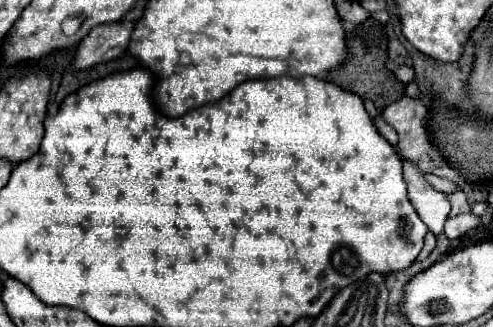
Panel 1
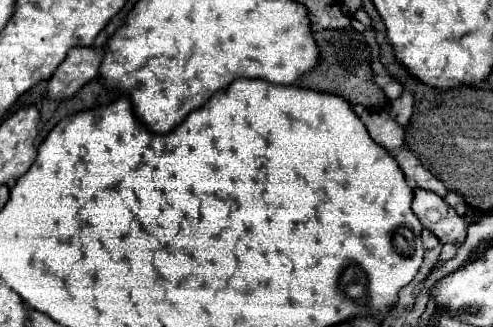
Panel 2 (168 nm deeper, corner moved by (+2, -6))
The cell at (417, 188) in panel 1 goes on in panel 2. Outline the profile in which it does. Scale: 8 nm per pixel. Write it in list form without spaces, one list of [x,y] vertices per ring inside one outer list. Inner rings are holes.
[[[415,187],[413,189],[413,213],[419,217],[425,229],[435,233],[441,243],[463,243],[467,237],[467,225],[437,193]]]

